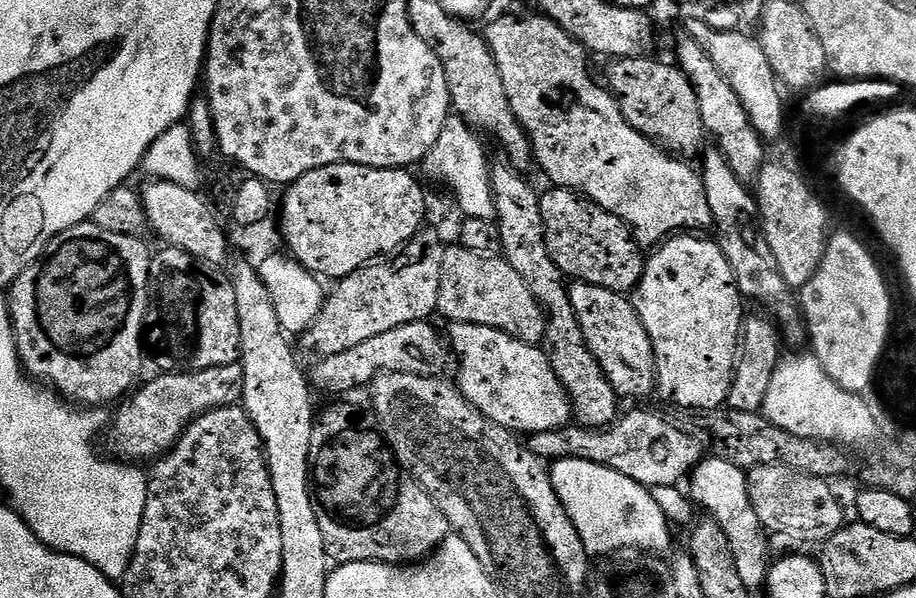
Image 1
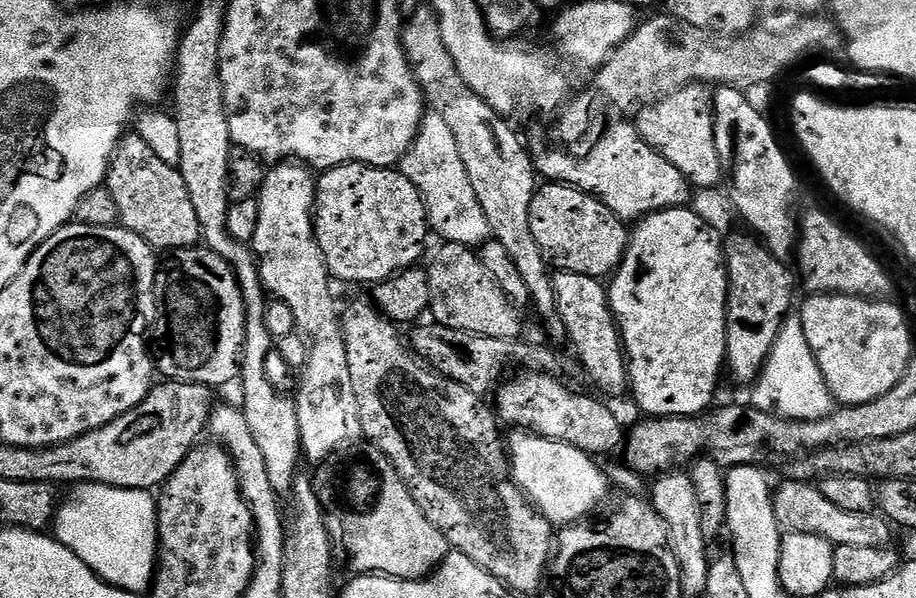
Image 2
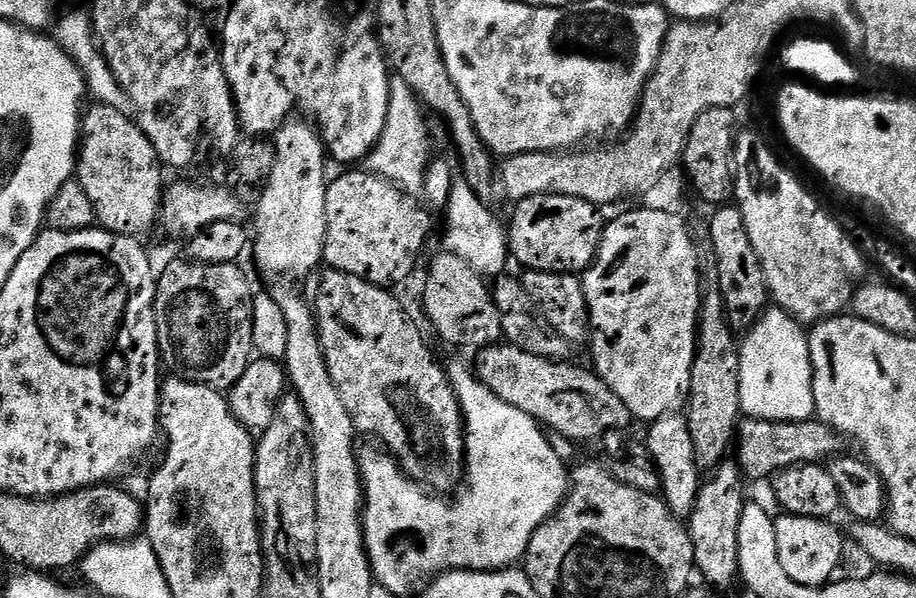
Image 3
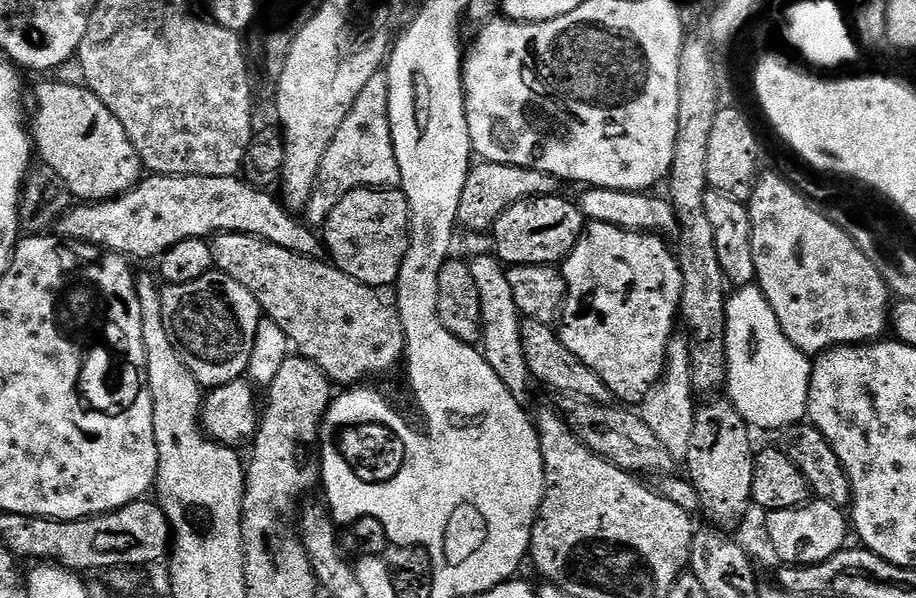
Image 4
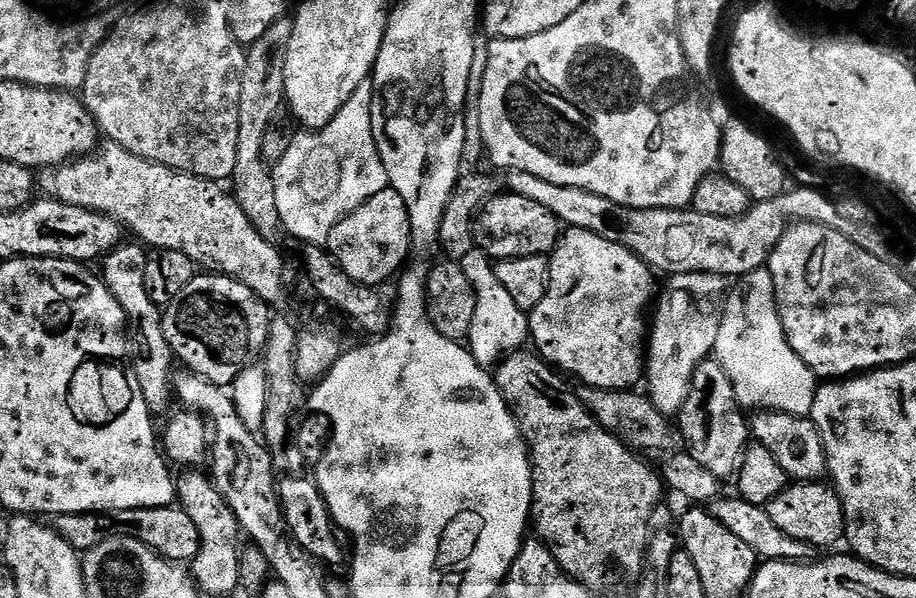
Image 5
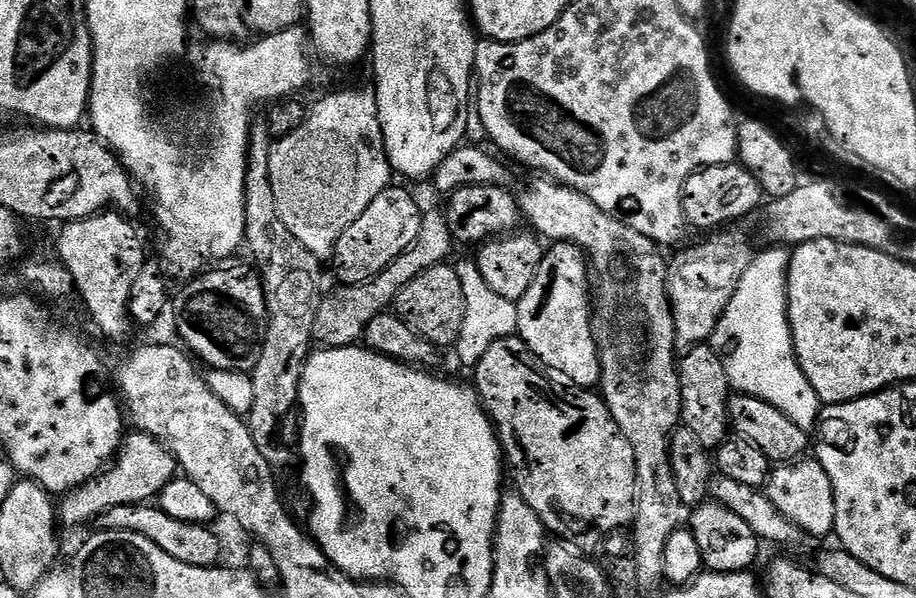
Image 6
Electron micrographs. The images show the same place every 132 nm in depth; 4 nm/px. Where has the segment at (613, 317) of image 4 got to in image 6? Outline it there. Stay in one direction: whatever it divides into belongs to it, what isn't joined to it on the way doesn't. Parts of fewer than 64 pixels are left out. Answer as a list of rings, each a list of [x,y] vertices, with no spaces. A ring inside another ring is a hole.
[[[563,242],[553,243],[551,247],[545,251],[544,257],[542,258],[542,266],[538,266],[538,274],[534,274],[534,282],[530,282],[530,290],[526,290],[526,294],[522,294],[522,298],[515,301],[515,303],[518,316],[516,331],[520,339],[526,342],[526,346],[530,351],[540,359],[540,363],[544,365],[545,369],[551,370],[553,373],[561,372],[561,374],[565,376],[565,378],[563,377],[565,381],[571,382],[581,390],[595,389],[600,382],[600,354],[596,351],[596,338],[592,335],[594,296],[590,291],[590,265],[582,249],[578,247],[577,244],[566,244]]]

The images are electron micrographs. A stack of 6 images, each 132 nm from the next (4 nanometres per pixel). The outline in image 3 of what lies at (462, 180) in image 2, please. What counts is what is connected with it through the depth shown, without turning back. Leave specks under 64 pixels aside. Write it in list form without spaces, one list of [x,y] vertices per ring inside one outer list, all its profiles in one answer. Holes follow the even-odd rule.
[[[396,78],[390,92],[390,110],[386,114],[386,126],[382,138],[366,161],[367,171],[384,176],[386,179],[413,194],[423,193],[424,176],[428,172],[428,132],[424,129],[424,116],[420,113],[422,104],[408,83]],[[456,182],[452,185],[452,193],[446,205],[448,212],[448,229],[444,232],[447,251],[462,258],[475,272],[485,278],[505,275],[504,268],[510,264],[508,233],[505,225],[488,209],[489,205],[477,196],[469,184]]]

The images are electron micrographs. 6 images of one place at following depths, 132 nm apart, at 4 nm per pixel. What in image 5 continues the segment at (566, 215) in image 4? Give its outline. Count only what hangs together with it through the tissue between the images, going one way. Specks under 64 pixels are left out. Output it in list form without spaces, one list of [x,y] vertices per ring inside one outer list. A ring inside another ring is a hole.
[[[497,194],[486,201],[476,214],[474,225],[478,248],[493,261],[548,256],[562,235],[560,220],[546,206],[530,202],[530,198]]]

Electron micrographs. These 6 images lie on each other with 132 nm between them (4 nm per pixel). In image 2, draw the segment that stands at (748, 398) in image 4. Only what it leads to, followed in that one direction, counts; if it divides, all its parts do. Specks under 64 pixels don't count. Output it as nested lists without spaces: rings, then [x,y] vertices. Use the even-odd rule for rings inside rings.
[[[789,315],[783,326],[780,327],[780,333],[774,342],[774,350],[770,350],[768,361],[763,370],[760,371],[760,377],[756,380],[751,392],[753,405],[772,406],[768,404],[776,404],[776,408],[774,407],[775,415],[782,416],[785,420],[817,420],[830,415],[834,410],[832,391],[828,389],[822,378],[822,370],[810,350],[810,342],[806,342],[806,334],[802,330],[799,315]]]

